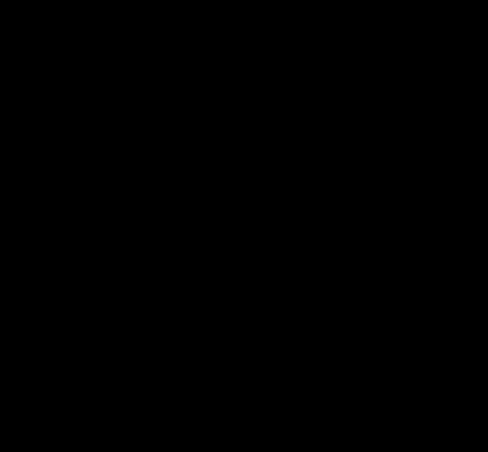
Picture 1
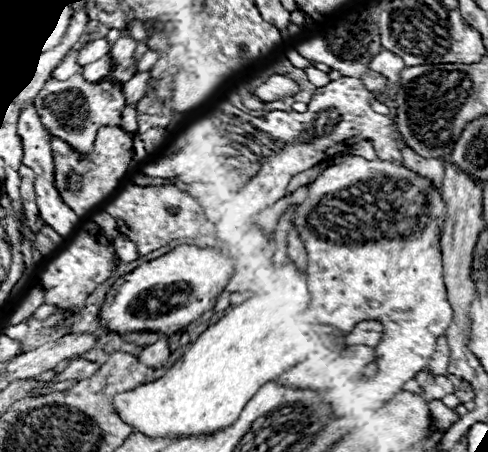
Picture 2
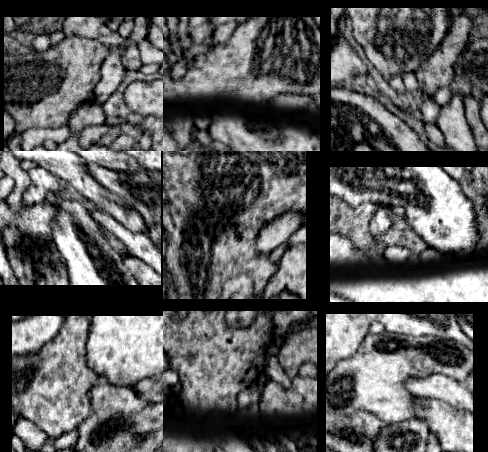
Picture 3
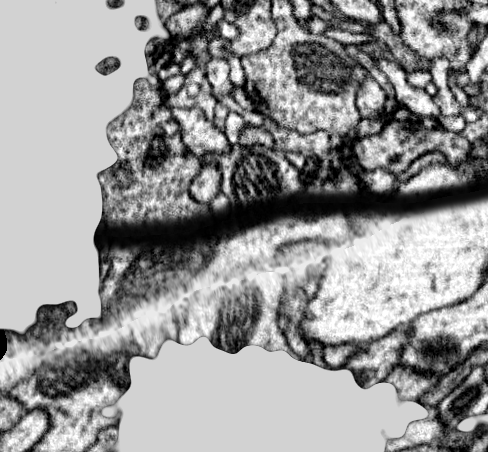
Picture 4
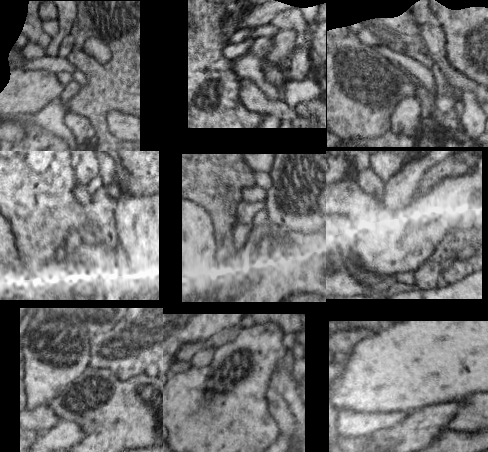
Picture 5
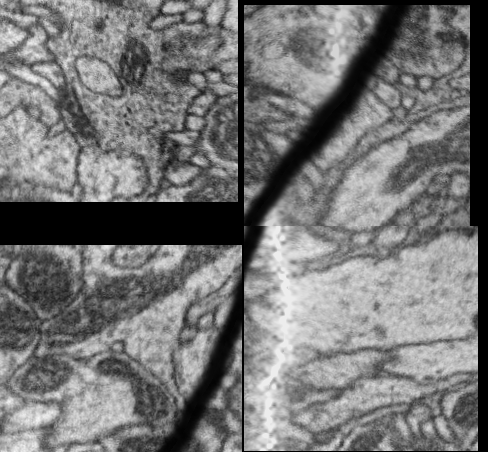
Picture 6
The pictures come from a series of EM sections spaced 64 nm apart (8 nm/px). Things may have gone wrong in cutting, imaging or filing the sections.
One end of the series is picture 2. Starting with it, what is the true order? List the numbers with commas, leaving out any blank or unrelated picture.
2, 4, 5, 6, 3

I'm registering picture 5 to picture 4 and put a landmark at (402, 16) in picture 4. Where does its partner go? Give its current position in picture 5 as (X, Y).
(446, 36)

